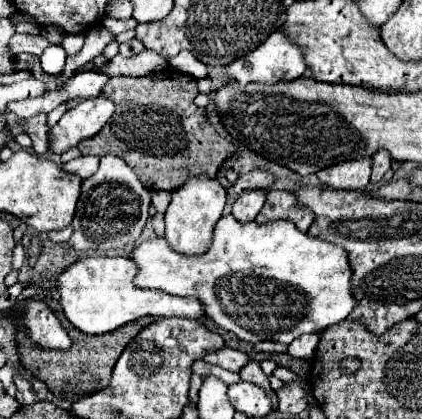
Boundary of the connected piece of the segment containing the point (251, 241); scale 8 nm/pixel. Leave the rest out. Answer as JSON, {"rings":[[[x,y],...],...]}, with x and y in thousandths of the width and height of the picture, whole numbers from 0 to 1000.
{"rings":[[[531,513],[507,542],[498,594],[488,594],[488,604],[474,613],[412,604],[412,594],[393,585],[389,566],[365,566],[322,585],[308,604],[308,618],[327,632],[327,652],[318,661],[327,685],[384,690],[389,699],[422,709],[464,709],[479,718],[483,747],[517,780],[588,819],[659,814],[687,823],[720,795],[758,795],[777,776],[815,766],[848,728],[829,690],[834,642],[820,599],[791,580],[777,580],[773,570],[706,551],[692,527],[640,527],[611,537],[607,527],[569,532],[555,523],[555,513]]]}

